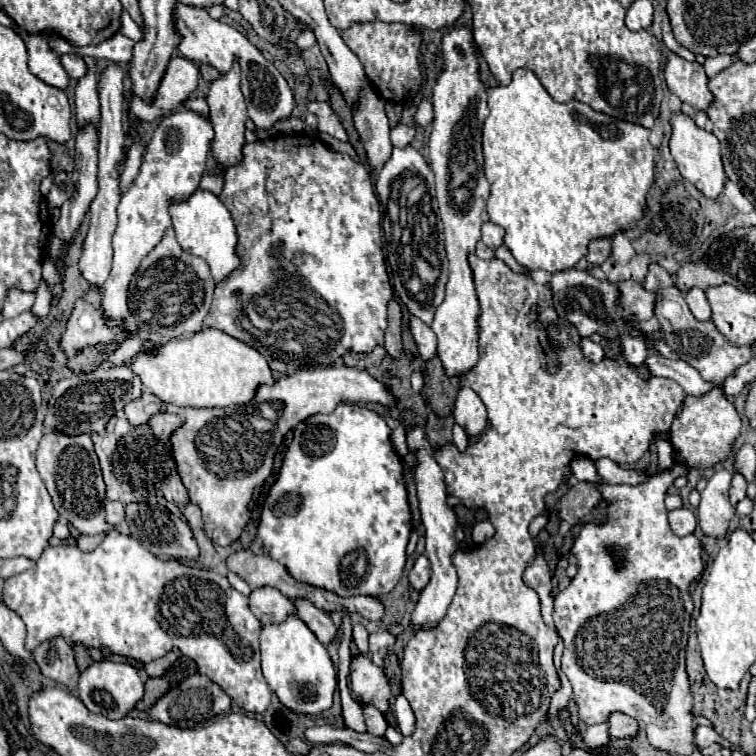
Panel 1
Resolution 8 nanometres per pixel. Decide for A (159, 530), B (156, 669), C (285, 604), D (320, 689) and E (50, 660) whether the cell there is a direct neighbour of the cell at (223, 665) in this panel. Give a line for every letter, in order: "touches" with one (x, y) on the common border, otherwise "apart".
A: touches (148, 549)
B: touches (154, 659)
C: touches (252, 611)
D: touches (260, 664)
E: touches (53, 638)

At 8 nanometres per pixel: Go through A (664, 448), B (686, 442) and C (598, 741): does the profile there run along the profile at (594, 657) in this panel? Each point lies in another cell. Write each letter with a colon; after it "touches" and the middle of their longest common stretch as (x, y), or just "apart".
A: touches (667, 468)
B: touches (684, 463)
C: touches (595, 723)

